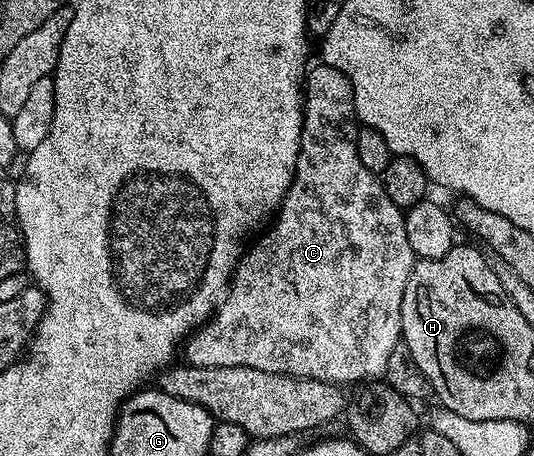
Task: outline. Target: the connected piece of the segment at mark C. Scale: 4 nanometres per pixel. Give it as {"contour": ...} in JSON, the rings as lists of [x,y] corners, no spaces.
{"contour":[[[322,63],[316,64],[315,69],[312,68],[305,78],[305,96],[303,99],[303,130],[301,131],[301,143],[299,144],[299,158],[295,164],[295,174],[291,180],[289,191],[285,195],[283,204],[280,205],[278,213],[275,214],[273,220],[270,222],[267,234],[256,243],[255,246],[248,248],[243,256],[239,258],[238,265],[235,266],[235,273],[231,276],[231,283],[226,293],[223,295],[223,300],[219,302],[219,306],[215,308],[214,313],[187,338],[185,342],[185,353],[187,349],[187,357],[185,357],[186,364],[196,365],[197,367],[253,367],[261,371],[269,371],[270,373],[285,373],[289,377],[308,377],[314,381],[325,381],[328,385],[337,385],[340,387],[347,387],[350,381],[359,381],[358,383],[367,383],[372,379],[382,378],[385,371],[385,363],[389,363],[389,355],[393,351],[393,347],[401,344],[403,336],[403,324],[401,323],[401,303],[405,295],[405,287],[409,283],[409,275],[415,270],[416,255],[413,247],[409,247],[409,239],[405,236],[405,213],[404,210],[397,207],[397,203],[393,203],[393,199],[389,199],[389,195],[385,195],[385,187],[382,180],[376,174],[369,171],[369,167],[365,167],[365,163],[361,163],[361,159],[357,159],[357,143],[355,142],[355,135],[357,132],[357,118],[355,115],[355,100],[353,99],[353,87],[351,81],[341,71],[337,71],[333,67],[324,65]]]}

